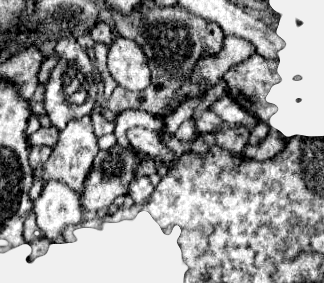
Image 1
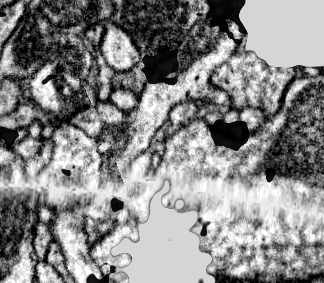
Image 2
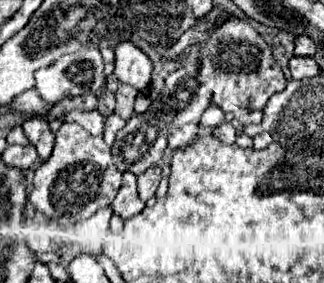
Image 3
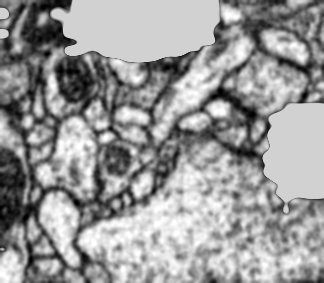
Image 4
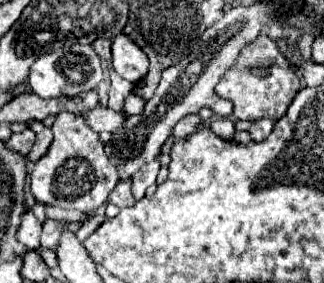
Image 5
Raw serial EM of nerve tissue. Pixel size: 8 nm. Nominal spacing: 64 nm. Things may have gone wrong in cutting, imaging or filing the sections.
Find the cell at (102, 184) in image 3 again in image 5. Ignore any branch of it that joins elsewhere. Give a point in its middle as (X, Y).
(75, 175)

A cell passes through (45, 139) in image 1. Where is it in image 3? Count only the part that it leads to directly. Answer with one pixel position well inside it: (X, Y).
(24, 156)

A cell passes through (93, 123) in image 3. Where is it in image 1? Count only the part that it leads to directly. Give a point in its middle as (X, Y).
(143, 140)

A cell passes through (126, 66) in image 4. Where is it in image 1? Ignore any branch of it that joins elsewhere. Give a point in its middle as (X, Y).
(130, 67)

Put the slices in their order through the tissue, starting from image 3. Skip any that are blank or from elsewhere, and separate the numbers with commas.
3, 5, 2, 4, 1

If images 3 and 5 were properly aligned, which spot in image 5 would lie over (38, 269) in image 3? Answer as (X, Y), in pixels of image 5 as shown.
(24, 261)

